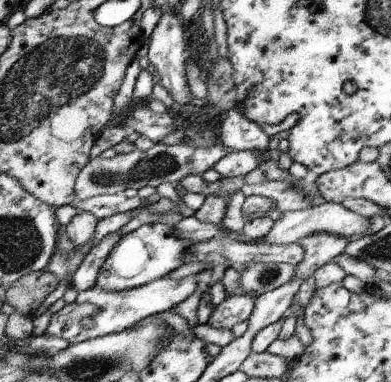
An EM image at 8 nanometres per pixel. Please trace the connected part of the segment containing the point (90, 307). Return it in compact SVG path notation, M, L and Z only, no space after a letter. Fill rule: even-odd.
M195 276L183 277L179 280L160 278L136 288L121 291L109 291L93 285L89 289L77 293L72 303L64 305L50 315L44 334L63 338L72 345L120 332L123 329L128 329L140 319L168 310L188 298L195 288L194 278Z

